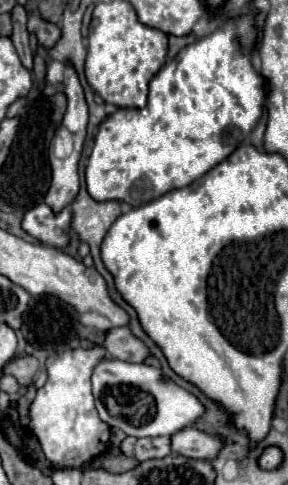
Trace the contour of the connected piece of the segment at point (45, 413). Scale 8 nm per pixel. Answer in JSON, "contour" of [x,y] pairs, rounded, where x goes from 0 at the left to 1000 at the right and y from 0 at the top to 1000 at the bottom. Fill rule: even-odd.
{"contour":[[[358,718],[323,722],[240,722],[219,734],[163,738],[163,792],[128,804],[128,816],[115,821],[101,837],[101,891],[135,907],[149,936],[191,965],[281,965],[295,953],[351,936],[378,915],[378,878],[358,874],[330,849],[330,833],[316,825],[316,763],[323,755],[365,738]]]}

